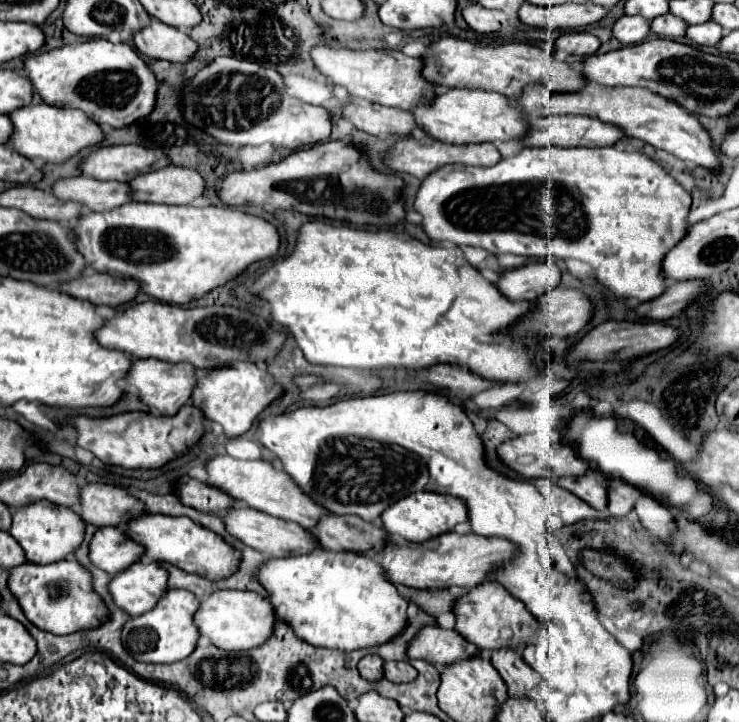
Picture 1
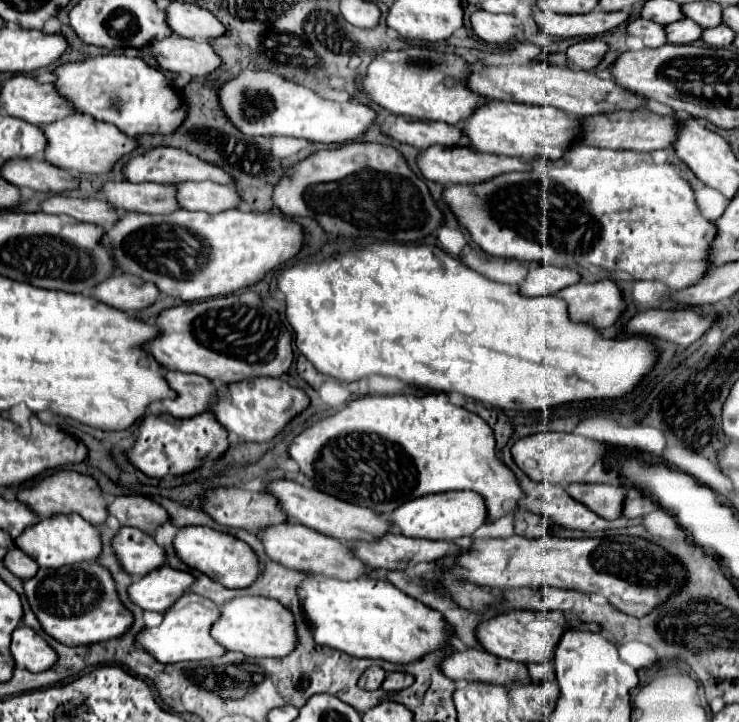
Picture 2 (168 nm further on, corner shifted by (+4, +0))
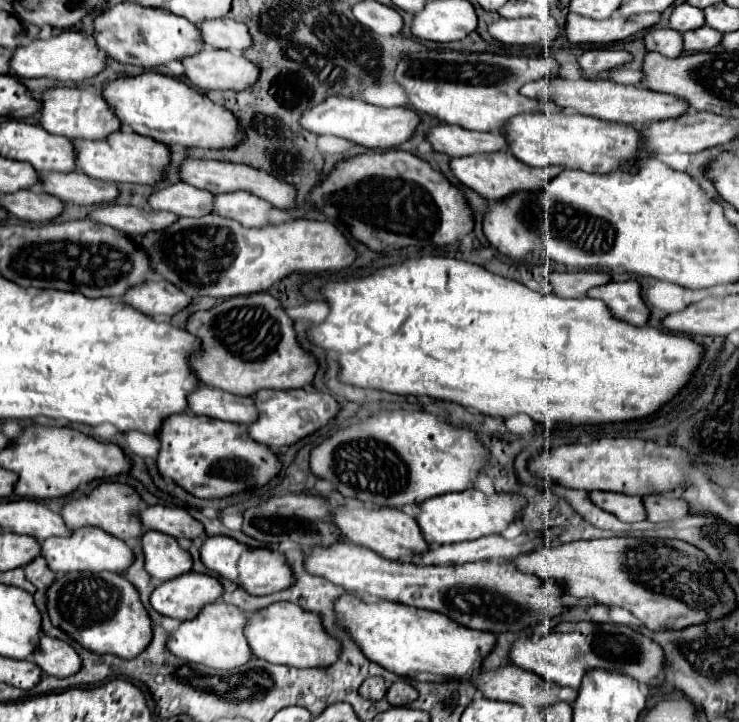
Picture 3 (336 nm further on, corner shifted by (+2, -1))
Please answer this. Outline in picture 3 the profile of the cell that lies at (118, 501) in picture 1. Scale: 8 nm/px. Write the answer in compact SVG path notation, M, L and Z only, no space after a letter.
M145 506L135 512L135 518L145 530L157 530L173 538L195 540L203 536L203 526L187 514L185 508L165 508L165 506Z

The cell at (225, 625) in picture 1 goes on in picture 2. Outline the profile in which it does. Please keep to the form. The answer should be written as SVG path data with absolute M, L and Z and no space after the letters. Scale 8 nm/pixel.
M235 597L221 607L221 617L211 629L211 635L229 651L245 653L247 657L285 657L297 645L297 629L293 613L275 599L267 597Z

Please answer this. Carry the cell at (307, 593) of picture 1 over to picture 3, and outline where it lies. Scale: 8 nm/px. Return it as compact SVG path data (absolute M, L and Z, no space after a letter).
M345 592L335 600L335 624L361 646L369 660L399 676L425 682L447 682L451 678L469 680L495 644L491 632L465 628L441 612L421 610L383 598L369 600L355 592Z

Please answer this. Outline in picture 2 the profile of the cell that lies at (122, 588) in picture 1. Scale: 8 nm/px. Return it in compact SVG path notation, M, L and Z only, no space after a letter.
M169 565L151 571L143 579L129 587L129 597L145 611L165 613L181 595L191 591L195 585L195 575L189 571L179 571Z

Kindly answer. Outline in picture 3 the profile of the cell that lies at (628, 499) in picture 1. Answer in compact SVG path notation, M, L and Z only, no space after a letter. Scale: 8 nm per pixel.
M649 494L643 496L649 522L671 522L689 514L689 504L675 494Z

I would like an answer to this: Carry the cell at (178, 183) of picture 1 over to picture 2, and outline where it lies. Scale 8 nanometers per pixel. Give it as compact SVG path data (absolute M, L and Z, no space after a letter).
M211 181L203 183L177 183L179 203L189 211L205 211L205 213L221 213L227 209L237 209L241 203L241 195L231 185L219 185Z

